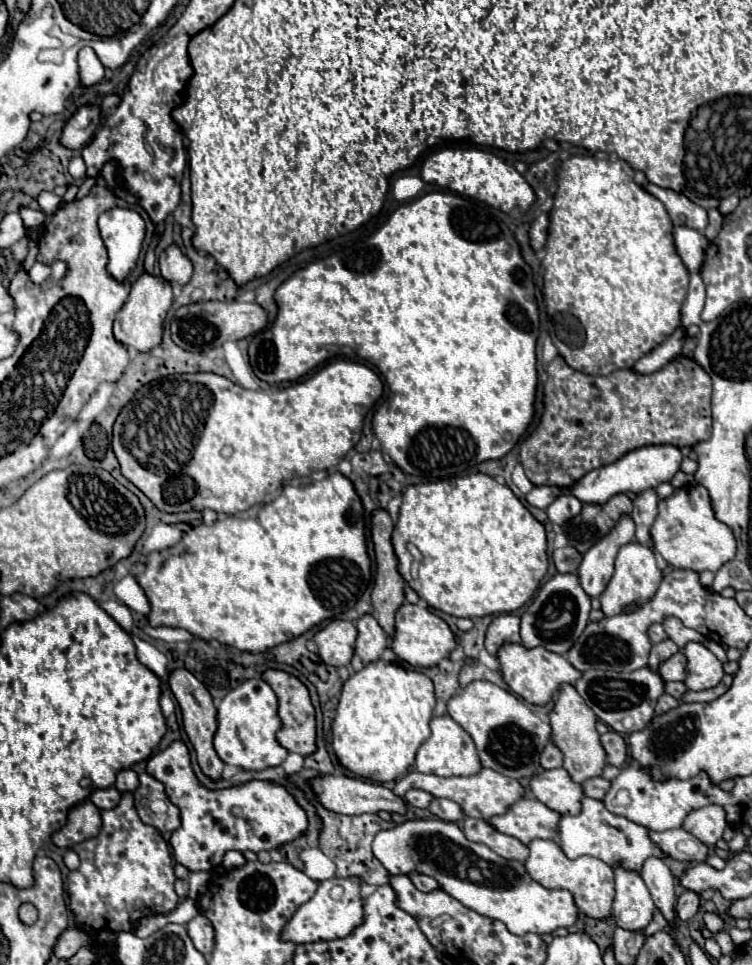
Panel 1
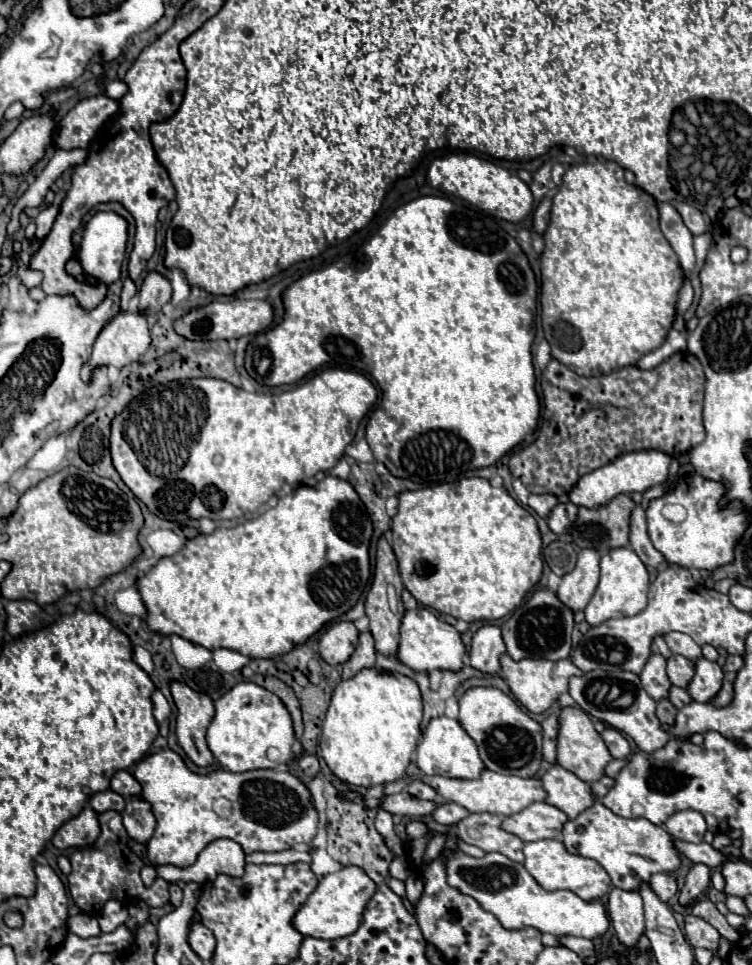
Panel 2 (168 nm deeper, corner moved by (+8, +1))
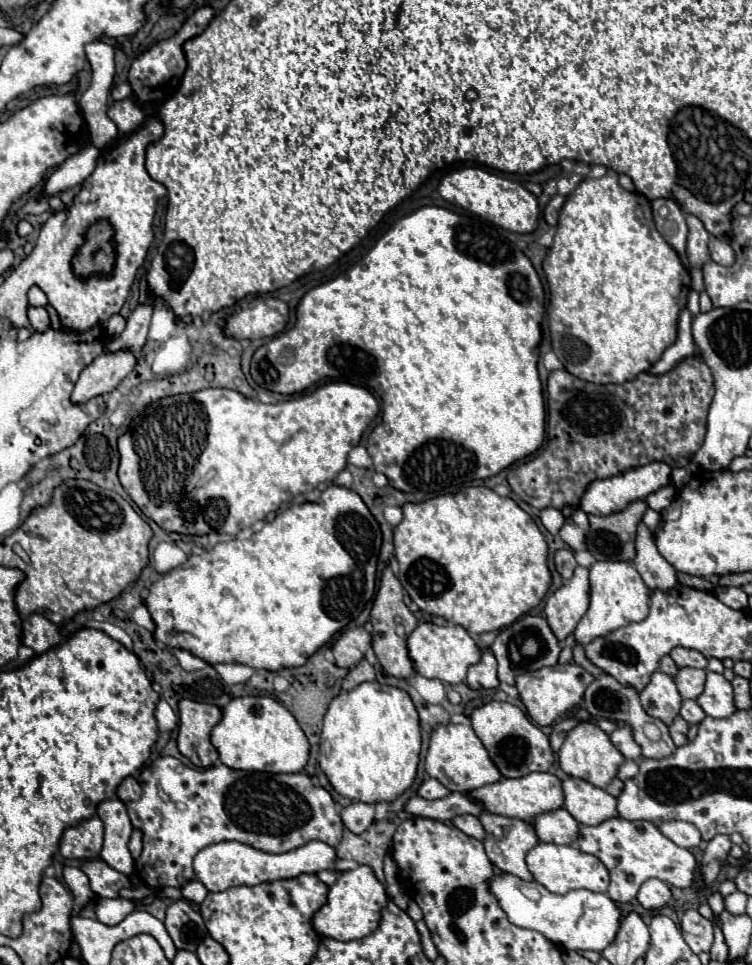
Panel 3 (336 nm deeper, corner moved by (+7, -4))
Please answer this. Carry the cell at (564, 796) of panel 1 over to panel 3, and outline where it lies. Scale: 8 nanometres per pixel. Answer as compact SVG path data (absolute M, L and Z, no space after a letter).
M576 777L562 781L564 809L582 825L598 825L610 817L616 817L616 799L604 789Z

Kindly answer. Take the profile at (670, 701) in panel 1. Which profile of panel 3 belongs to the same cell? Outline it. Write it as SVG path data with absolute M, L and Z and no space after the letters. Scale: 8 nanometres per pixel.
M680 715L674 719L674 723L668 727L670 729L670 735L676 743L676 747L684 745L686 743L686 733L688 733L688 723L684 719L680 719Z

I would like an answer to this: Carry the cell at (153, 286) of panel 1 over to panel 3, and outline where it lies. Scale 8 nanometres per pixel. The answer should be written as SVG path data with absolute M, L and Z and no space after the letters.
M104 351L86 365L72 391L74 403L86 403L96 395L106 395L136 367L132 351Z

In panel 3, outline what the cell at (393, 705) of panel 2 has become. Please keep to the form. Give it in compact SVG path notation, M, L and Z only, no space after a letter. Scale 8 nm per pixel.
M368 681L368 683L360 683L352 691L342 691L338 697L332 699L320 735L318 763L320 769L326 773L328 781L332 783L332 787L340 795L354 801L380 803L380 801L396 799L414 783L420 751L421 731L418 711L410 695L398 687L382 687L378 681Z

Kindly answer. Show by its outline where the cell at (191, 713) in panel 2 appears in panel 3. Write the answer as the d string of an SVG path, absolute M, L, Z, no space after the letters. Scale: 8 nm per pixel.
M182 699L180 709L180 731L178 749L196 767L212 767L218 763L218 753L210 743L212 727L222 719L222 711L216 705L196 703L192 699Z

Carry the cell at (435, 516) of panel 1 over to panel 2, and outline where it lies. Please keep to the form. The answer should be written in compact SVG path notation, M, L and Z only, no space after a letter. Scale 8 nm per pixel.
M463 478L463 480L453 482L453 484L437 484L437 486L431 486L431 488L421 488L421 490L415 490L415 492L399 494L399 512L391 520L391 534L393 534L393 552L395 552L397 562L399 562L399 572L401 572L403 584L413 594L413 598L427 608L433 608L441 614L451 614L453 618L461 618L465 622L499 620L499 618L507 616L509 612L513 612L523 602L527 592L533 586L537 586L537 582L543 574L541 536L539 536L539 528L537 528L535 518L525 508L521 508L509 496L509 492L505 488L493 488L489 484L489 480L485 480L485 478Z

